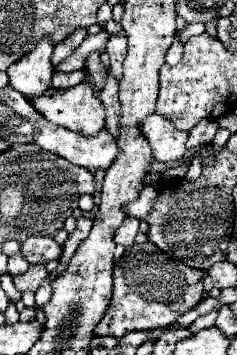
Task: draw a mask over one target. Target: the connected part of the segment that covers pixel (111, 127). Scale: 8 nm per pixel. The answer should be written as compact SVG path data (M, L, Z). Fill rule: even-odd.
M108 72L106 84L102 86L102 94L100 100L106 108L106 130L112 136L118 136L118 110L120 110L120 102L118 102L118 80Z

